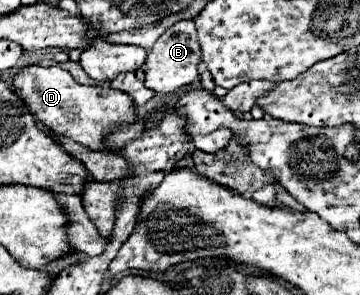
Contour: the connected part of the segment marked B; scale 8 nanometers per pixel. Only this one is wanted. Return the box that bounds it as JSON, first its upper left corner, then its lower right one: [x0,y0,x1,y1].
[143,20,201,94]

